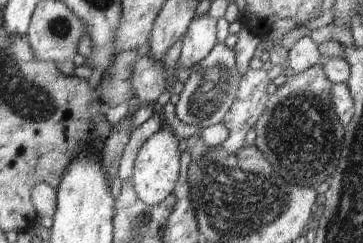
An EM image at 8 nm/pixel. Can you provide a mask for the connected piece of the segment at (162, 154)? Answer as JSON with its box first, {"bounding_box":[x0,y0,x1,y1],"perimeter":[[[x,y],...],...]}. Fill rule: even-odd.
{"bounding_box":[131,128,180,205],"perimeter":[[[161,128],[156,134],[148,137],[138,151],[131,183],[138,198],[147,205],[161,203],[170,193],[176,191],[178,176],[180,176],[179,141],[172,130]]]}

